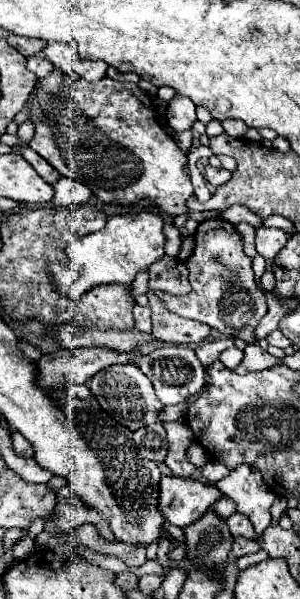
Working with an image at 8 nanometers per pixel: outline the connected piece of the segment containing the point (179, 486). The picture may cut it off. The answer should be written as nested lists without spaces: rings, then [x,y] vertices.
[[[164,476],[156,508],[168,524],[184,528],[196,522],[220,496],[220,490],[212,484],[194,478]]]

